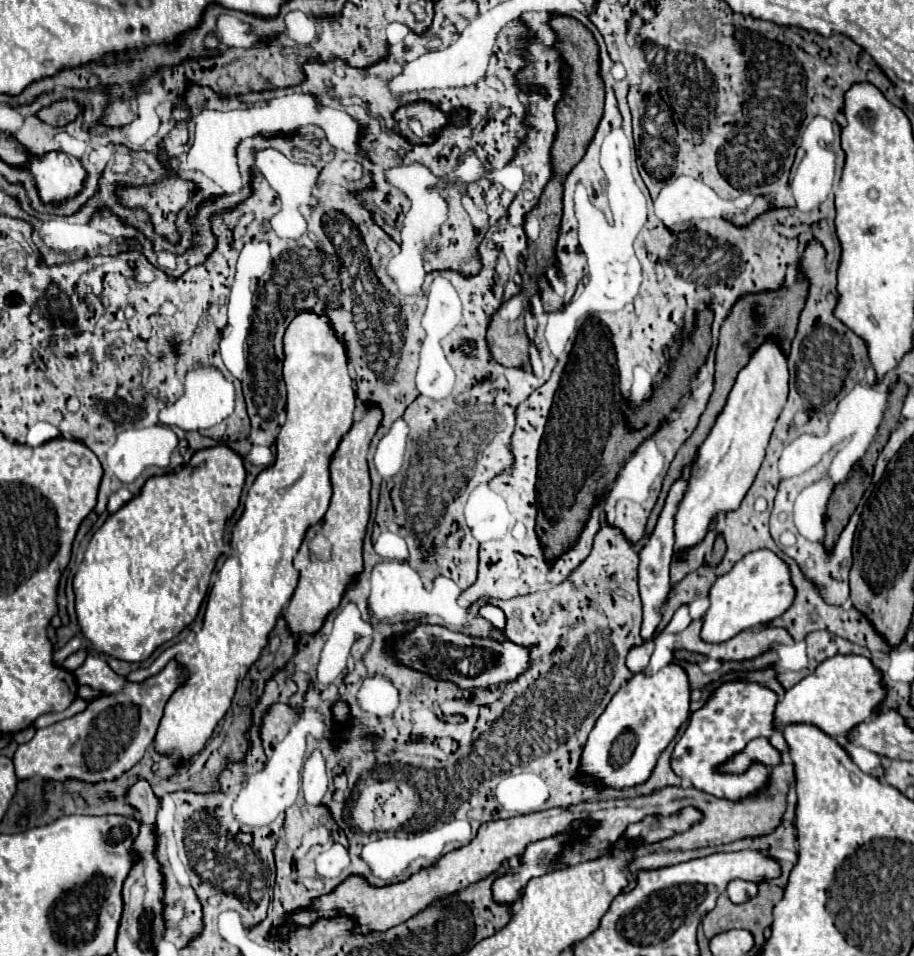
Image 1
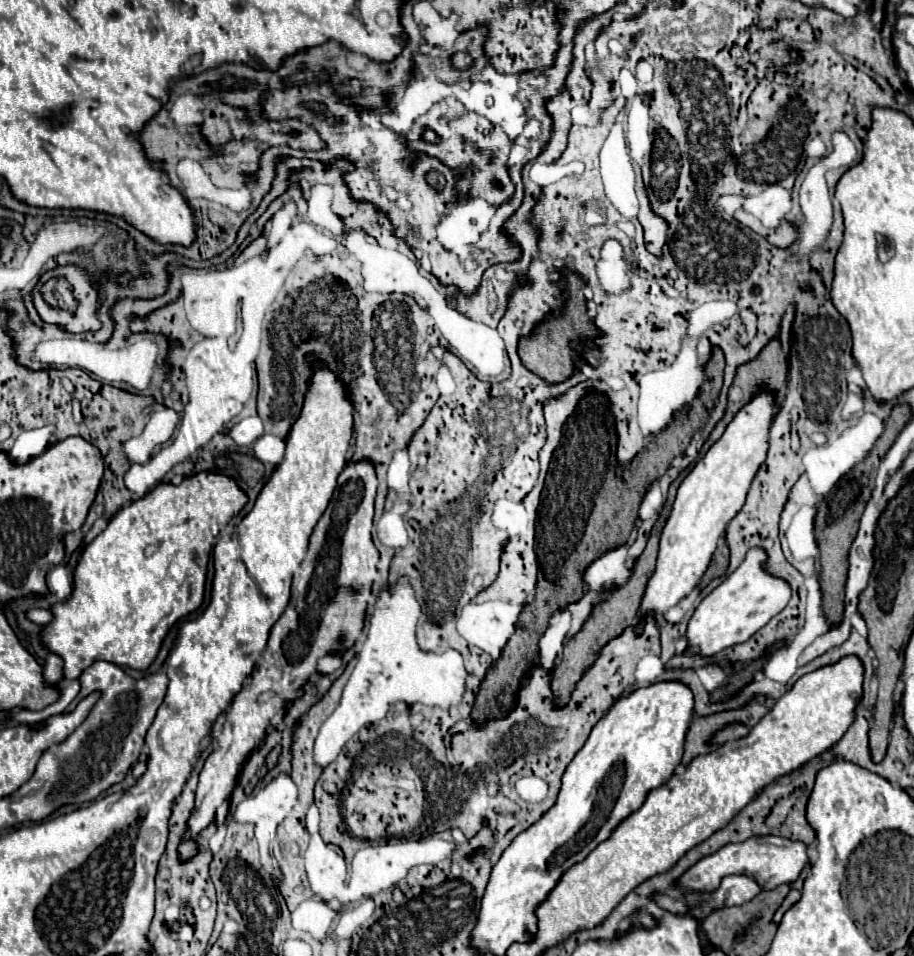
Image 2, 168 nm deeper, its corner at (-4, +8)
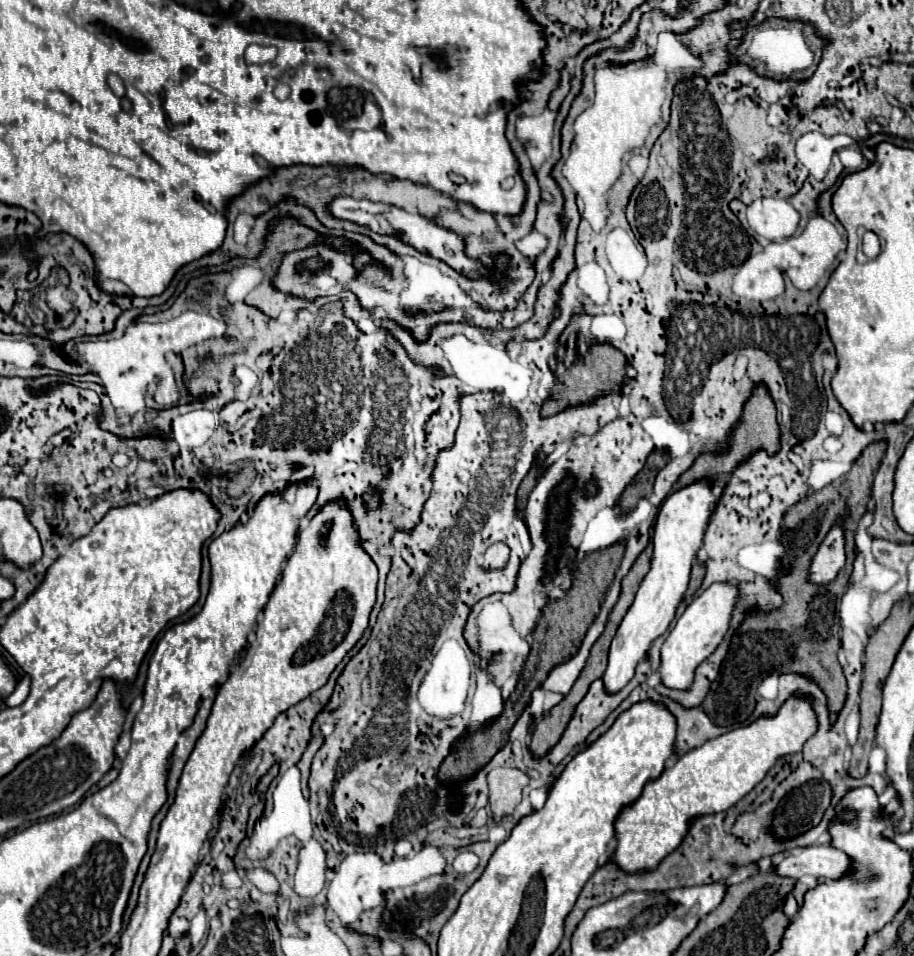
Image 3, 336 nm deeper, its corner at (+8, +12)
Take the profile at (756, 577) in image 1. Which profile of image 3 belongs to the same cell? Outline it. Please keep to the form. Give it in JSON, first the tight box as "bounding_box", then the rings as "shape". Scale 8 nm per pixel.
{"bounding_box":[660,581,740,689],"shape":[[[716,581],[712,583],[702,595],[698,595],[682,613],[682,617],[676,621],[676,627],[670,631],[662,645],[662,663],[660,663],[660,675],[662,683],[670,689],[688,689],[694,679],[694,669],[714,653],[714,649],[722,643],[730,621],[734,607],[740,599],[740,589],[734,581]]]}

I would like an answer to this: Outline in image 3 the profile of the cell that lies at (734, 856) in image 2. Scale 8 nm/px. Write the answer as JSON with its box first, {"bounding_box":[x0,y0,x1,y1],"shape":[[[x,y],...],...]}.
{"bounding_box":[774,845,848,881],"shape":[[[808,845],[800,853],[784,857],[774,865],[774,873],[780,877],[800,879],[802,875],[822,877],[824,881],[836,881],[848,869],[848,857],[830,845]]]}

